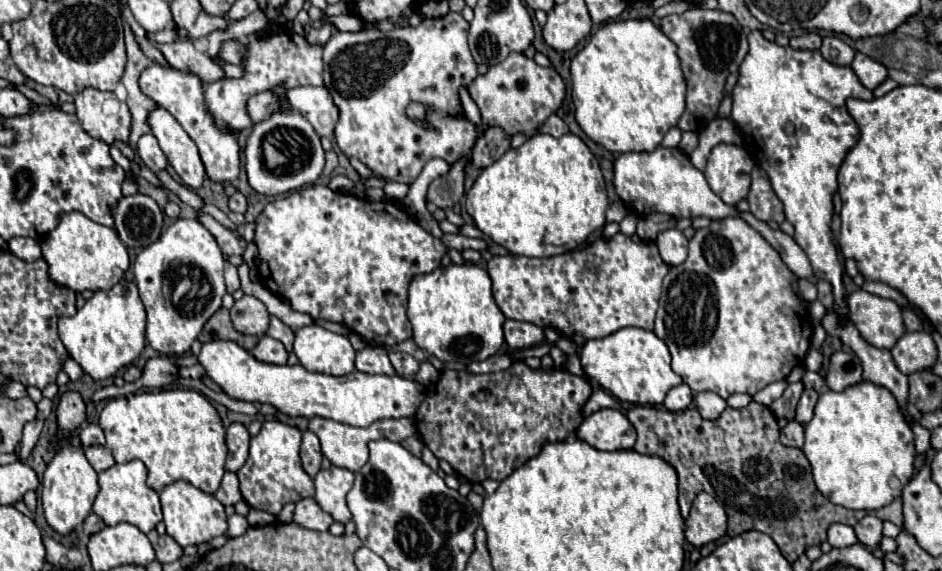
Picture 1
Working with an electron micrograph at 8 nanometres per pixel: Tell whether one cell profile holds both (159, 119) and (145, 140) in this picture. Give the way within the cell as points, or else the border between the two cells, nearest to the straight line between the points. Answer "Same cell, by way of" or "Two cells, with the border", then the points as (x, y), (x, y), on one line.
Two cells, with the border (151, 133), (154, 134), (155, 139), (158, 139), (160, 148), (162, 148), (168, 159), (168, 168)

